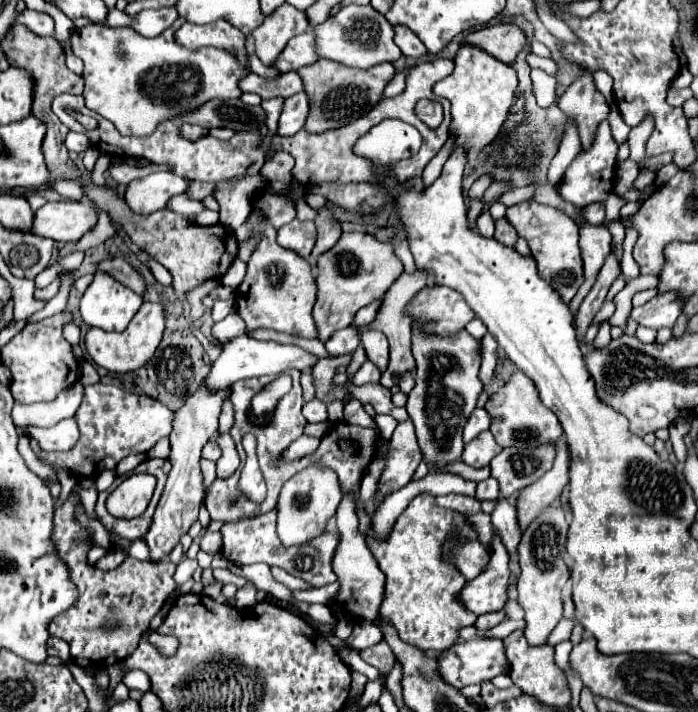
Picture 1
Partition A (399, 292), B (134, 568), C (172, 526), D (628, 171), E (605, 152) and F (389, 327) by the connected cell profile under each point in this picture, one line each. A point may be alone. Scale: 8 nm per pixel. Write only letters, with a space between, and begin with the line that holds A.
A F
B
C
D
E

